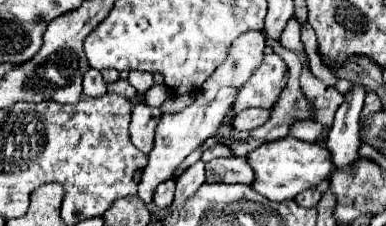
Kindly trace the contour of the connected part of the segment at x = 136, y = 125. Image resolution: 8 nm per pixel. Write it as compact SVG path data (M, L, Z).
M138 93L138 103L132 109L132 121L130 121L130 137L132 143L142 149L144 153L150 153L154 143L154 129L156 121L162 117L160 107L152 107L144 103L144 93Z

